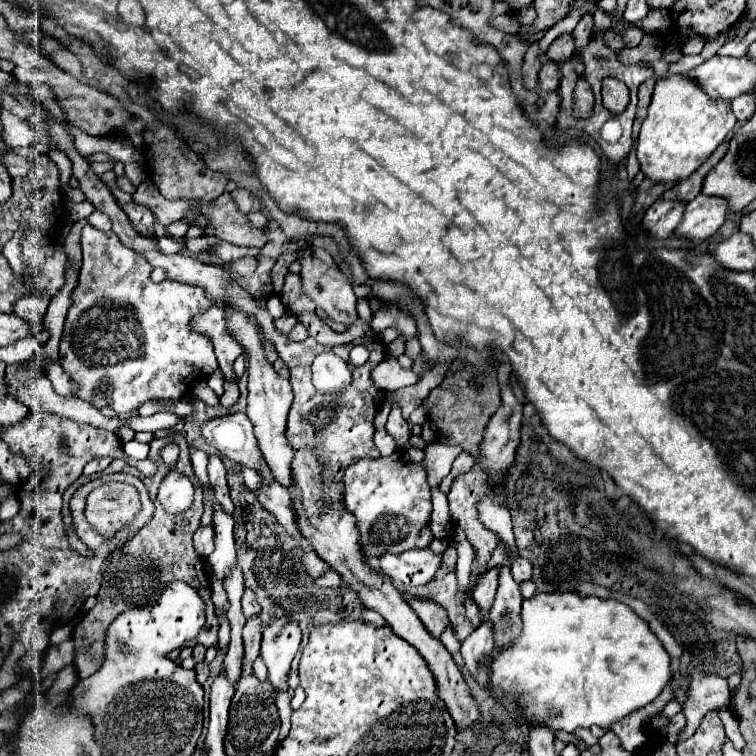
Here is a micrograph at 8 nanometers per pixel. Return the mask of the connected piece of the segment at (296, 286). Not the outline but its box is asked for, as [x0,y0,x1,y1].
[281,273,327,321]

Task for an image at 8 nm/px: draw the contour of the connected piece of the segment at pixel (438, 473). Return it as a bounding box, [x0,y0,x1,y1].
[421,443,461,487]

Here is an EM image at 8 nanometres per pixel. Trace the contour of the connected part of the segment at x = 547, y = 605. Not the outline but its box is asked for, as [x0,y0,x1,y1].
[491,593,673,733]

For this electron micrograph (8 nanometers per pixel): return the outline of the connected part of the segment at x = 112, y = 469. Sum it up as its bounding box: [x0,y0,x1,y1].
[105,459,141,477]

